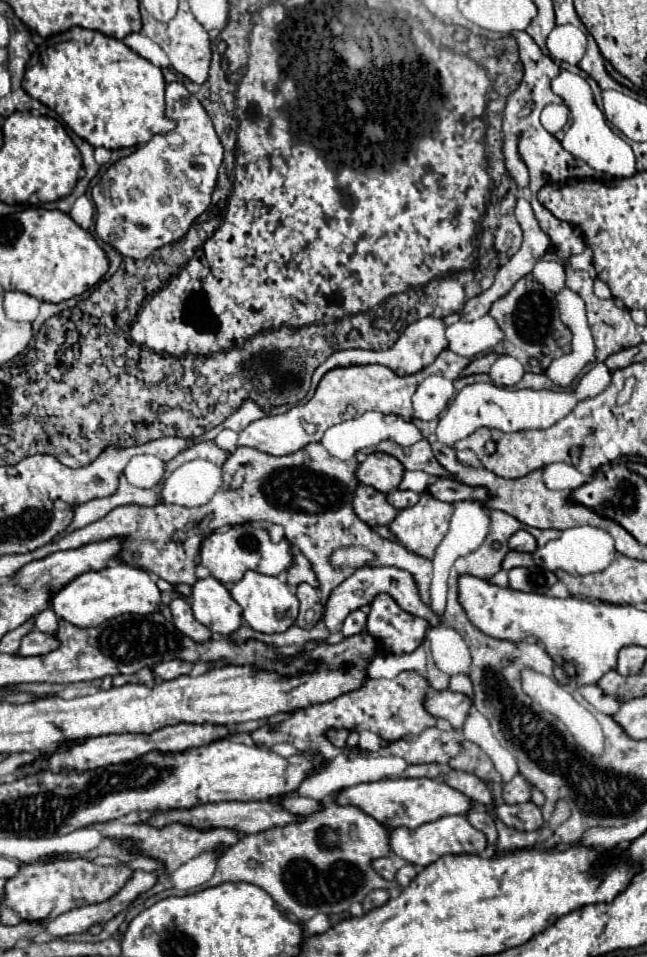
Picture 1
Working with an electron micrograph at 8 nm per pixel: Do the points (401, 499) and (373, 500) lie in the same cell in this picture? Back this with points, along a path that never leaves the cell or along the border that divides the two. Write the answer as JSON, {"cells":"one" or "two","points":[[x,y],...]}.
{"cells":"two","points":[[386,494],[386,500],[389,502],[389,505],[392,505],[398,512]]}

